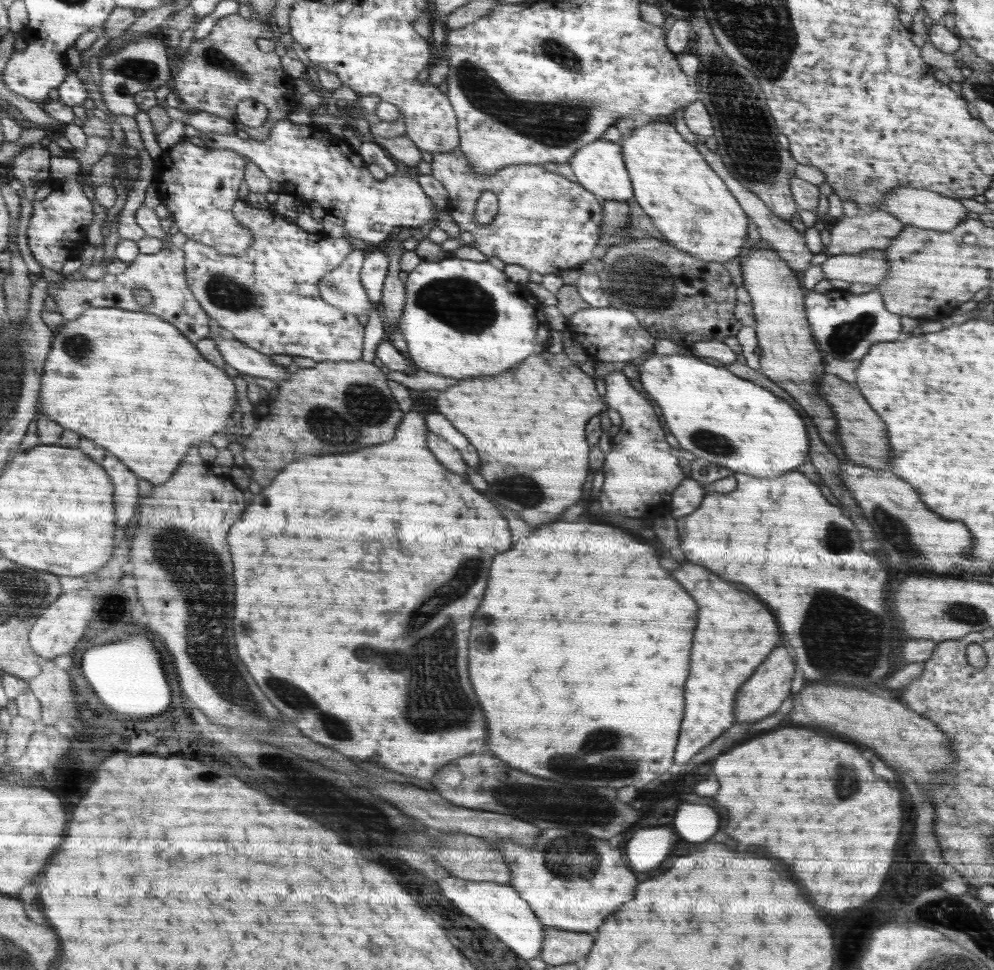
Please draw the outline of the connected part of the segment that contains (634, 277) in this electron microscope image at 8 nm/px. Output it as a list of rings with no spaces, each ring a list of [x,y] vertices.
[[[642,234],[636,239],[610,245],[601,257],[597,277],[610,306],[631,310],[654,339],[672,340],[678,346],[689,348],[700,341],[724,342],[728,337],[736,337],[744,325],[735,316],[737,287],[732,283],[724,264],[692,258],[656,238],[642,238]]]

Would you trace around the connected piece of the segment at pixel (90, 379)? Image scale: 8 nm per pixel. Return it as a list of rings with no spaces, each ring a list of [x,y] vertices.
[[[119,306],[116,308],[91,308],[78,320],[57,321],[56,334],[58,336],[54,338],[54,352],[50,352],[50,364],[46,366],[46,384],[42,388],[42,396],[44,396],[42,408],[44,408],[44,412],[52,420],[60,420],[66,428],[82,432],[86,438],[96,440],[98,444],[106,446],[112,454],[120,456],[142,478],[146,478],[154,484],[166,484],[176,474],[176,470],[182,466],[184,458],[188,456],[188,452],[196,444],[212,440],[218,432],[226,432],[234,424],[234,418],[232,418],[234,416],[234,406],[236,406],[234,379],[225,369],[222,372],[220,365],[212,364],[210,359],[206,360],[202,356],[203,352],[198,348],[198,345],[193,341],[191,342],[190,338],[182,332],[182,329],[178,328],[178,325],[175,325],[172,321],[154,313],[131,311]]]

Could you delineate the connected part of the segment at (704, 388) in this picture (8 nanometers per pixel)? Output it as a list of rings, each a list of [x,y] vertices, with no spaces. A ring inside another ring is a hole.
[[[653,353],[647,356],[644,361],[636,362],[638,372],[640,372],[639,380],[644,390],[650,395],[650,398],[660,406],[663,410],[664,422],[668,424],[668,432],[672,432],[680,446],[688,452],[694,453],[694,456],[702,456],[702,460],[708,460],[710,463],[718,464],[722,468],[730,468],[730,470],[736,470],[736,472],[746,472],[750,476],[758,476],[758,478],[776,478],[776,476],[782,476],[798,466],[802,466],[806,462],[806,458],[810,455],[810,432],[807,431],[806,420],[804,420],[801,414],[786,400],[779,397],[777,394],[772,394],[770,390],[762,388],[762,386],[756,386],[754,382],[746,380],[743,377],[736,376],[725,367],[717,367],[715,365],[706,363],[700,360],[700,357],[694,354],[676,354],[676,355],[657,355]]]

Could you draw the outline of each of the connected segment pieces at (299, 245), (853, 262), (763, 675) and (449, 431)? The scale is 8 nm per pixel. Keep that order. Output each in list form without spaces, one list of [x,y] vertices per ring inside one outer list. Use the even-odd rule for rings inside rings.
[[[238,200],[234,204],[234,217],[254,233],[253,244],[242,254],[227,255],[202,241],[192,239],[183,246],[187,252],[186,272],[190,288],[209,315],[233,333],[236,340],[266,356],[303,356],[312,358],[317,363],[360,360],[364,354],[365,326],[353,314],[324,302],[319,291],[319,283],[322,283],[324,274],[342,264],[342,260],[354,249],[353,241],[344,237],[330,238],[324,230],[316,234],[304,232],[296,223],[288,224],[276,212],[252,208],[244,200]]]
[[[868,249],[860,254],[837,254],[829,256],[820,267],[828,280],[846,280],[851,284],[872,284],[879,286],[887,276],[888,262],[885,252]]]
[[[784,643],[779,644],[779,647],[776,647],[768,656],[768,660],[754,671],[754,680],[746,682],[746,688],[738,692],[740,694],[738,696],[738,716],[735,712],[735,720],[738,722],[735,723],[756,722],[756,720],[762,720],[774,714],[780,708],[780,704],[790,698],[792,678],[797,675],[796,660],[790,657]]]
[[[425,413],[428,430],[441,436],[444,440],[450,441],[460,452],[466,456],[466,464],[478,468],[478,454],[476,448],[466,440],[464,434],[460,434],[456,428],[452,428],[451,422],[446,422],[447,418],[440,413]]]

